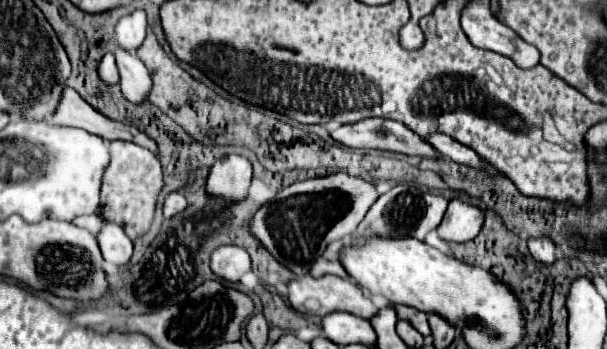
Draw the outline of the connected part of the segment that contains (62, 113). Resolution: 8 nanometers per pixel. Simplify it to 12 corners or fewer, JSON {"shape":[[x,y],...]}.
{"shape":[[64,87],[54,125],[86,129],[106,141],[132,141],[156,153],[136,127],[106,119]]}

